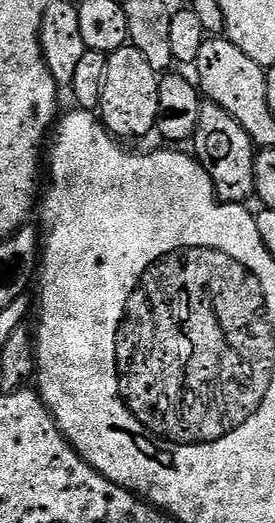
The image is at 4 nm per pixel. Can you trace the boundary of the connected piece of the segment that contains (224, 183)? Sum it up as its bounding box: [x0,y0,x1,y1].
[191,101,257,204]

